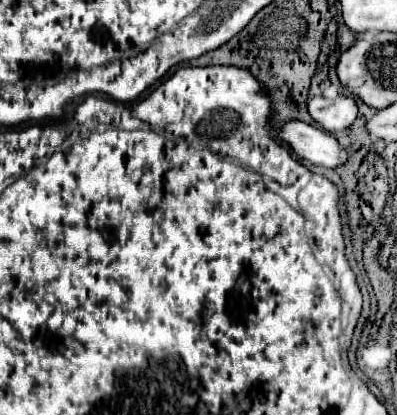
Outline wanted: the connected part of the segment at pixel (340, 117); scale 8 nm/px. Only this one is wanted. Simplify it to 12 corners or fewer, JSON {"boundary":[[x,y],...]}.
{"boundary":[[351,95],[313,97],[309,115],[329,133],[347,129],[357,117]]}

